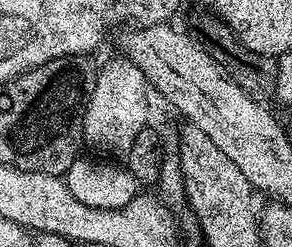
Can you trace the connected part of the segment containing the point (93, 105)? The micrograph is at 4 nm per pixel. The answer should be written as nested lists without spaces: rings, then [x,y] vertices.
[[[118,58],[111,60],[104,68],[98,69],[93,94],[87,101],[83,115],[82,132],[84,141],[111,152],[126,153],[134,138],[148,125],[147,92],[149,85],[145,74],[131,60]]]

